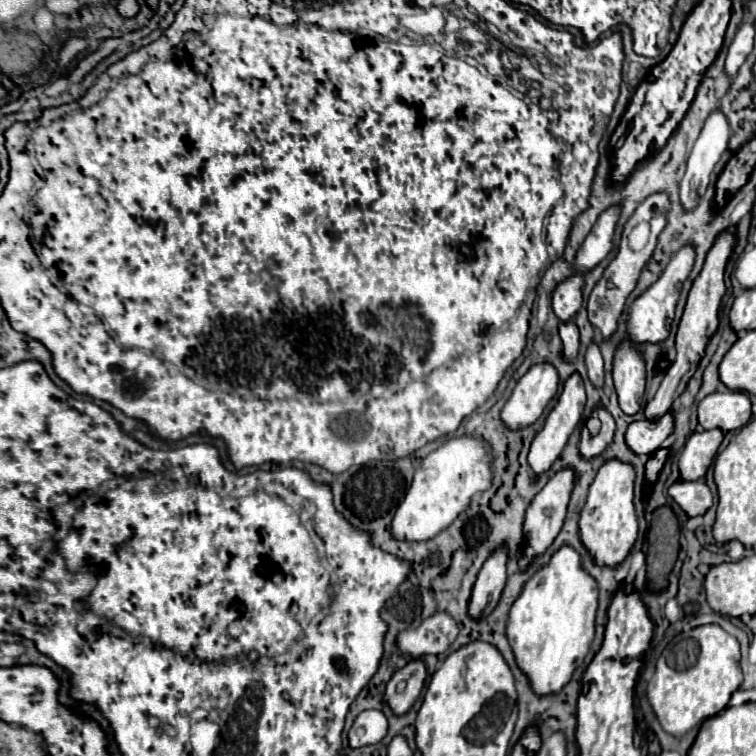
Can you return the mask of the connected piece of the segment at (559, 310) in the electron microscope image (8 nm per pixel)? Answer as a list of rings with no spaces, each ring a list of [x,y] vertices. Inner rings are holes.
[[[574,275],[556,287],[556,291],[552,295],[552,309],[562,323],[568,323],[570,319],[574,319],[576,311],[580,309],[582,285],[584,285],[582,275]]]

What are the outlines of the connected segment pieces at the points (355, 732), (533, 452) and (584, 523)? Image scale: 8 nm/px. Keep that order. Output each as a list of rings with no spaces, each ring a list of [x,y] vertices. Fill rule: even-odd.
[[[364,711],[360,713],[350,731],[348,731],[348,743],[352,749],[360,749],[366,745],[376,745],[384,739],[388,729],[388,721],[382,711]]]
[[[574,373],[566,383],[564,383],[564,391],[556,403],[556,407],[550,411],[550,415],[546,417],[546,423],[542,427],[542,431],[534,437],[532,445],[530,445],[530,453],[528,453],[528,463],[534,471],[534,479],[538,479],[540,475],[544,475],[552,465],[554,461],[560,457],[568,437],[572,435],[572,431],[576,429],[580,417],[582,417],[582,409],[584,409],[584,403],[586,403],[586,393],[584,393],[584,383],[580,379],[578,373]]]
[[[616,459],[606,461],[594,483],[590,485],[588,501],[580,513],[580,539],[590,553],[592,561],[600,567],[618,567],[634,547],[638,521],[632,505],[634,495],[634,469],[632,465],[620,463]]]

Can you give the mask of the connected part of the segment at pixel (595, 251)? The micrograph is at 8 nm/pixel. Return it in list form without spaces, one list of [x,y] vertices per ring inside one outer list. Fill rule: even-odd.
[[[610,207],[600,215],[598,223],[594,225],[592,233],[586,237],[584,245],[580,247],[580,251],[576,255],[574,267],[580,273],[586,273],[592,267],[596,267],[610,253],[616,221],[618,221],[618,207]]]

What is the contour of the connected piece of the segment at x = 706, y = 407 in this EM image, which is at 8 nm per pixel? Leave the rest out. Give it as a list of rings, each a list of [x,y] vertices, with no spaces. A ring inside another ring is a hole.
[[[740,391],[712,393],[698,403],[698,423],[704,429],[722,429],[726,433],[744,427],[750,419],[750,399]]]

